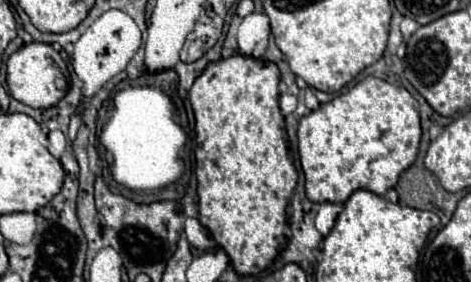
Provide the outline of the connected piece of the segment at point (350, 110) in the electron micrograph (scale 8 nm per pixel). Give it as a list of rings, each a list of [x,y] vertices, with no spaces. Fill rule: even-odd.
[[[378,77],[358,81],[346,93],[334,97],[300,119],[298,153],[306,175],[306,197],[314,203],[344,203],[356,189],[368,189],[376,195],[384,195],[396,185],[400,173],[414,163],[420,137],[422,129],[417,102],[404,87],[392,85]]]

